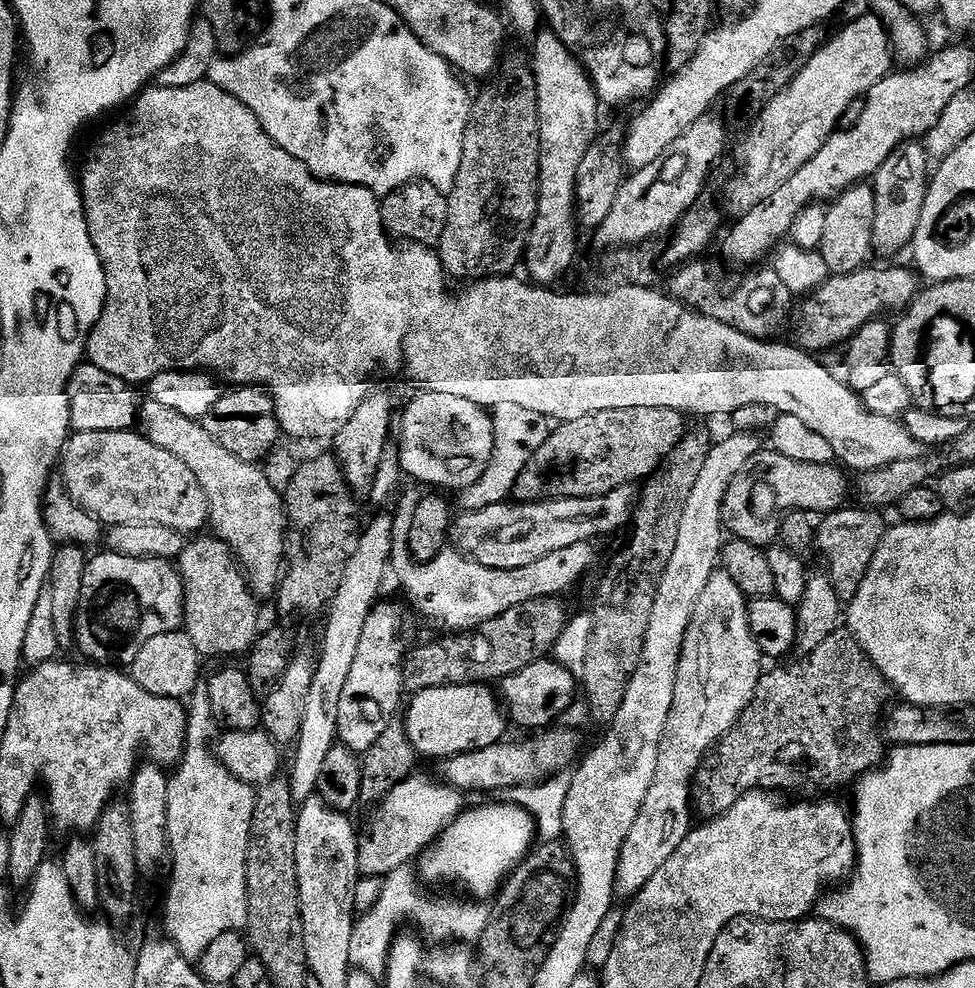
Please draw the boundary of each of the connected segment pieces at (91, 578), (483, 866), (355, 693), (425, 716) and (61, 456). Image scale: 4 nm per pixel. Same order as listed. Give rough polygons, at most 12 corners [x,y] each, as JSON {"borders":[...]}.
{"borders":[[[93,555],[81,657],[131,666],[184,627],[175,563]],[[469,807],[419,861],[432,884],[495,897],[528,859],[536,820]],[[377,603],[338,702],[357,754],[406,700],[407,603]],[[487,683],[415,693],[406,727],[417,757],[501,743],[510,728]],[[136,432],[58,452],[74,502],[108,526],[209,523],[190,466]]]}

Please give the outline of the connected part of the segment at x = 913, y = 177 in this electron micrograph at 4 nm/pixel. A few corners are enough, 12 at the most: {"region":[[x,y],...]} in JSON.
{"region":[[920,142],[878,166],[872,246],[912,242],[930,179]]}

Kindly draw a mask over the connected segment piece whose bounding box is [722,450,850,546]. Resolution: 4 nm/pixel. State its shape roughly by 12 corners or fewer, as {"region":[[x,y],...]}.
{"region":[[758,450],[724,495],[735,539],[760,546],[776,508],[827,514],[848,484],[832,462]]}

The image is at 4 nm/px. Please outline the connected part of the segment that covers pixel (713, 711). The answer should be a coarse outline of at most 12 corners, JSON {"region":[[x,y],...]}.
{"region":[[712,573],[650,794],[620,851],[634,898],[694,827],[694,785],[752,704],[749,597]]}

